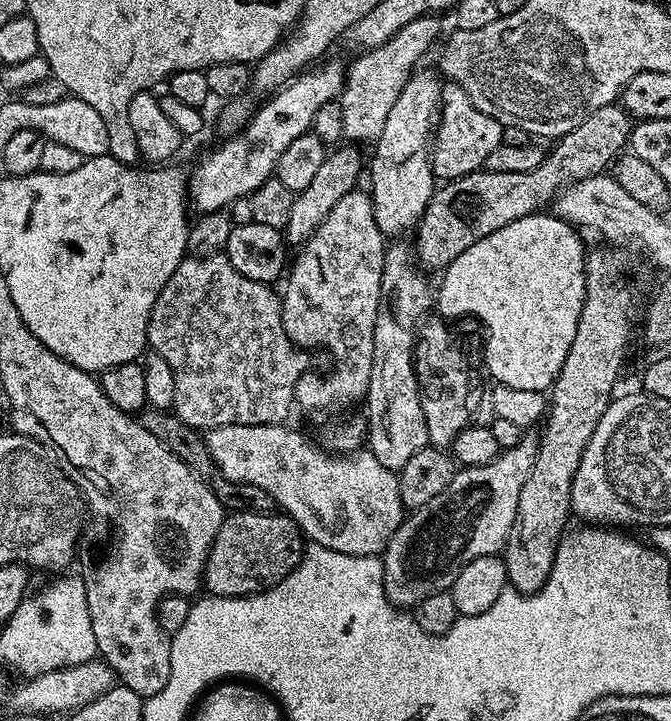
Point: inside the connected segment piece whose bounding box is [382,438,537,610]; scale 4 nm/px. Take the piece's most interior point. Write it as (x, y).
(472, 518)

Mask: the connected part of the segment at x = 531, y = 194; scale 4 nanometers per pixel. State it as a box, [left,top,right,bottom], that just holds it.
[414,102,633,272]

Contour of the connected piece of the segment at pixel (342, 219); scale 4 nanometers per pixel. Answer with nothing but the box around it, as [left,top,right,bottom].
[282,190,386,412]

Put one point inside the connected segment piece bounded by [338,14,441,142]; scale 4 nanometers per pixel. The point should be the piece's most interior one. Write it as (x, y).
(372, 83)

